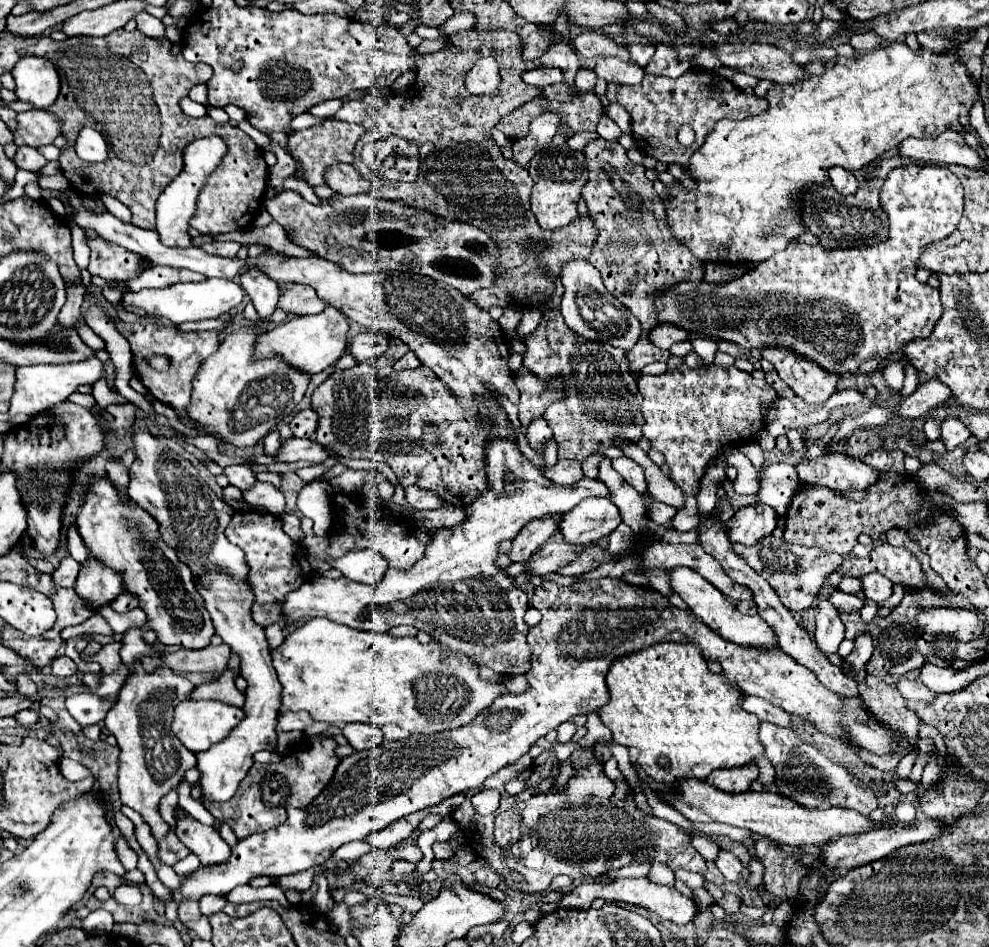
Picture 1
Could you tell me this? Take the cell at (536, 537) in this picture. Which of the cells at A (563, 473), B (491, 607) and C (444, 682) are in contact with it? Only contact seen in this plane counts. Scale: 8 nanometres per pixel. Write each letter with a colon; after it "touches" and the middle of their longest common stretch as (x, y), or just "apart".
A: apart
B: touches (533, 519)
C: apart

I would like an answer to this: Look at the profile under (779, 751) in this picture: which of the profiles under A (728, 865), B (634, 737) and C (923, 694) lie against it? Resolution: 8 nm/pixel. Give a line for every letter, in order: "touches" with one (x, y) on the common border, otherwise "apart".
A: apart
B: touches (759, 739)
C: apart

